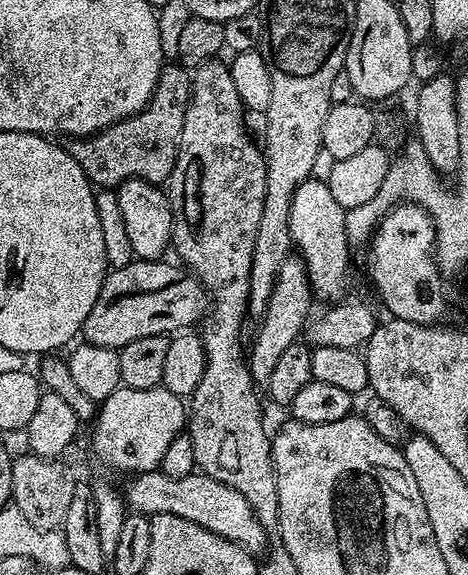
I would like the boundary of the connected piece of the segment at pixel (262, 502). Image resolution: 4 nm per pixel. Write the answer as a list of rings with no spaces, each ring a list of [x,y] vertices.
[[[219,58],[210,59],[191,72],[192,96],[188,99],[180,145],[176,149],[176,164],[166,183],[168,202],[172,205],[171,246],[180,254],[179,262],[199,279],[210,296],[210,310],[202,320],[204,331],[199,332],[206,353],[206,369],[202,381],[198,381],[198,389],[194,389],[190,396],[191,415],[186,423],[186,434],[194,445],[197,468],[214,477],[214,481],[238,489],[238,493],[250,501],[265,531],[276,533],[280,529],[280,514],[272,440],[270,431],[264,428],[264,415],[260,412],[260,391],[251,377],[245,348],[244,351],[240,348],[240,334],[248,315],[251,255],[266,197],[267,165],[261,148],[256,148],[255,141],[248,136],[248,127],[244,124],[246,109],[238,97],[238,89],[234,89],[234,77],[230,77],[228,63],[220,62]]]

